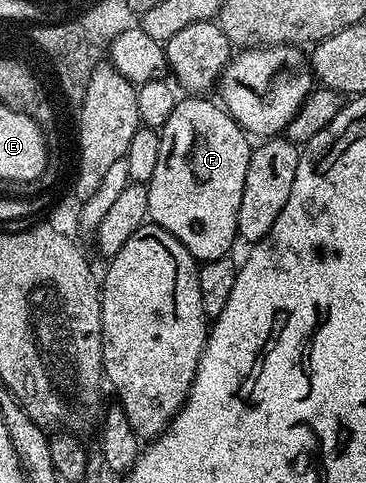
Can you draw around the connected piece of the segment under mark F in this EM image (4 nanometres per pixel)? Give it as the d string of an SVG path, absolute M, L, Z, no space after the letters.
M181 97L178 98L175 109L171 109L171 117L159 128L161 140L159 141L159 162L155 164L155 173L149 178L149 219L157 223L167 233L174 235L182 245L184 245L193 258L198 261L208 261L210 259L223 259L230 254L233 242L238 242L237 233L237 214L239 213L239 201L243 201L243 181L247 181L247 165L249 164L249 152L251 150L250 136L247 132L232 118L225 107L212 103L209 97Z

